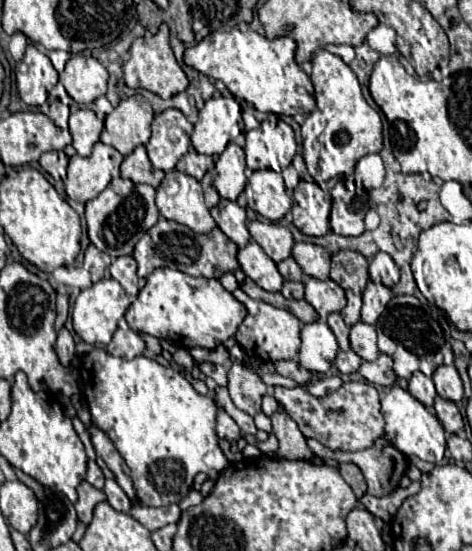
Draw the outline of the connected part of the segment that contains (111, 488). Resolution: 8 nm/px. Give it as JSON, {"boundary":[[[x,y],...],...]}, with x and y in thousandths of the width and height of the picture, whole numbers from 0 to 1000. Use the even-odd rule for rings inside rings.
{"boundary":[[[227,869],[227,873],[222,873],[218,895],[227,898],[227,913],[231,913],[244,927],[273,931],[273,924],[278,924],[278,909],[273,909],[273,902],[261,895],[261,887],[248,880],[244,869]]]}

